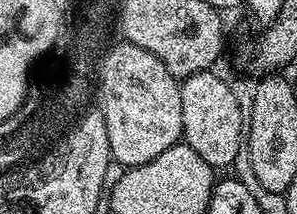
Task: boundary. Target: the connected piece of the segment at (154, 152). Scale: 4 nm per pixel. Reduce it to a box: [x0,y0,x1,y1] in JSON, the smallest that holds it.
[100,42,182,168]

